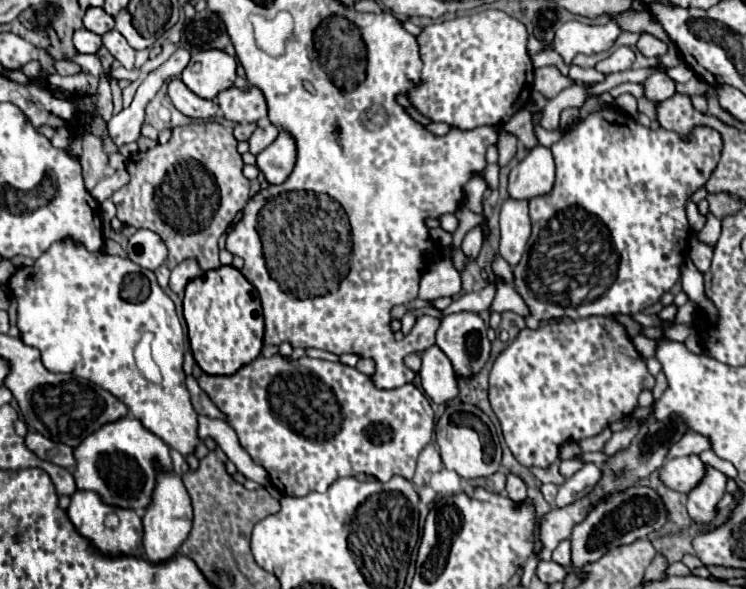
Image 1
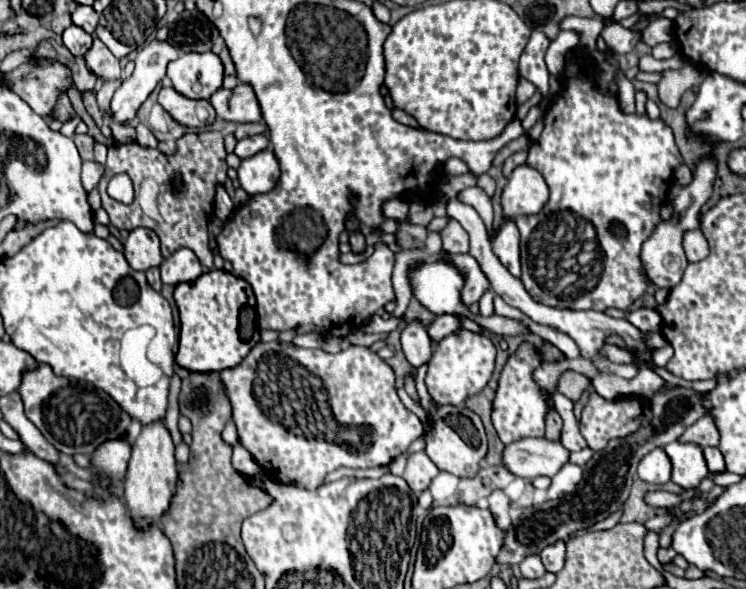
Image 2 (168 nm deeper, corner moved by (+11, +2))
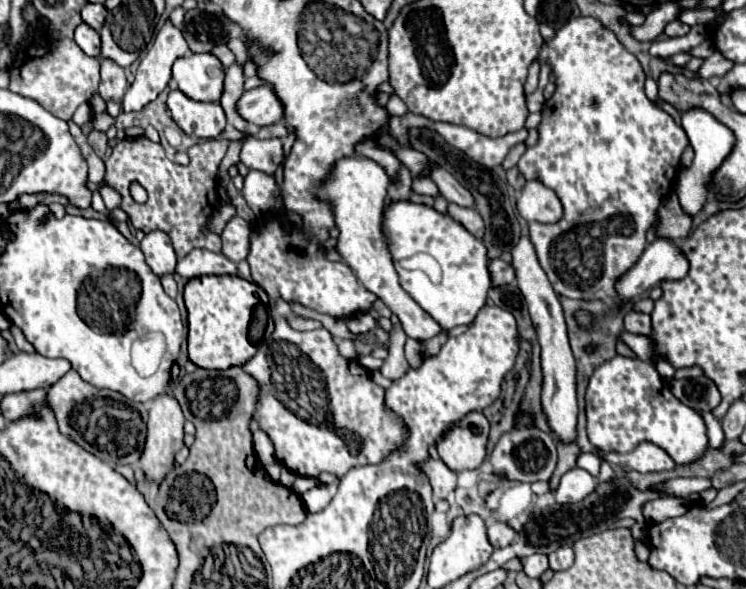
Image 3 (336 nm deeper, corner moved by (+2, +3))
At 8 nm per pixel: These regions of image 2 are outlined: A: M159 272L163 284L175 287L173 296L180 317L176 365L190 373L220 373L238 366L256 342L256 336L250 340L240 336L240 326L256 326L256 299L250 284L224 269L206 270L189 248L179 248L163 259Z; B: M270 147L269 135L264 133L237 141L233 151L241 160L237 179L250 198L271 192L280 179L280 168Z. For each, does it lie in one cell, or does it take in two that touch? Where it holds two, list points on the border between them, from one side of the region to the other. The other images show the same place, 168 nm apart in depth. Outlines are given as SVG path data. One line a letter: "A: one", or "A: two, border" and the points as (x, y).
A: two, border (206, 270), (192, 281), (180, 282), (175, 287)
B: two, border (269, 148), (258, 151), (241, 161)

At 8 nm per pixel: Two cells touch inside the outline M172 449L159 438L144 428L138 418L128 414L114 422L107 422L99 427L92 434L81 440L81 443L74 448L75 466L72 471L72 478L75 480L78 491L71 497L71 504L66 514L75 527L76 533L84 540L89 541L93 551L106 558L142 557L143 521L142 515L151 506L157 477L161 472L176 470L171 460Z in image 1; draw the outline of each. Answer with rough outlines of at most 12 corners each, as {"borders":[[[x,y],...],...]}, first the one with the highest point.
{"borders":[[[128,414],[74,448],[72,478],[144,515],[172,449]],[[76,491],[66,514],[106,558],[142,557],[135,510]]]}

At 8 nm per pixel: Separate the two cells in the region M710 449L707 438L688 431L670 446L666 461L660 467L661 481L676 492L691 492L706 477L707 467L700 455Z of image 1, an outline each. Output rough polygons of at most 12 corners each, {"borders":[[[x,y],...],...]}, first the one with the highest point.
{"borders":[[[687,432],[670,446],[666,459],[701,455],[707,438]],[[700,455],[666,459],[660,478],[673,490],[691,492],[706,477]]]}

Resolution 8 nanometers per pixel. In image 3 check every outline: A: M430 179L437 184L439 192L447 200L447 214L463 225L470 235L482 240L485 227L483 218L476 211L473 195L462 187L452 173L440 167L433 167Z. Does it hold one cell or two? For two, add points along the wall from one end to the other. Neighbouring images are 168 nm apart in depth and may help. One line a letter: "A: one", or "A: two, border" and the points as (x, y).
A: two, border (448, 203), (452, 202), (475, 209)

